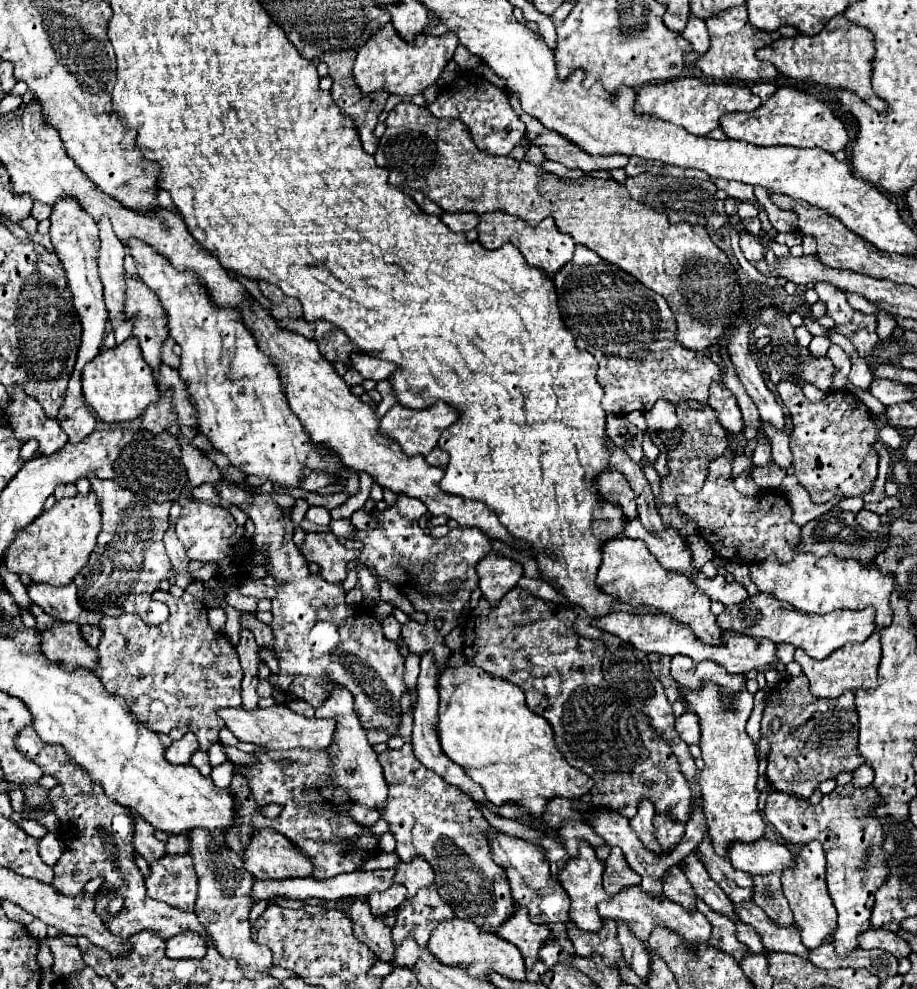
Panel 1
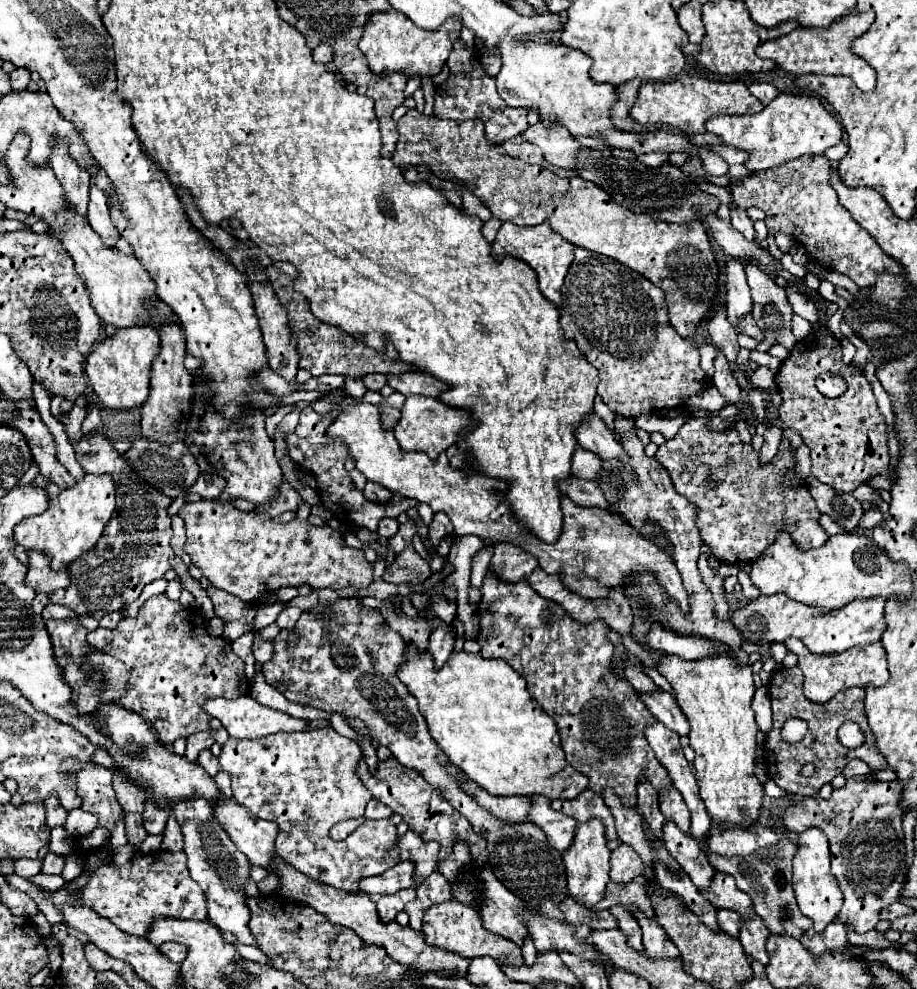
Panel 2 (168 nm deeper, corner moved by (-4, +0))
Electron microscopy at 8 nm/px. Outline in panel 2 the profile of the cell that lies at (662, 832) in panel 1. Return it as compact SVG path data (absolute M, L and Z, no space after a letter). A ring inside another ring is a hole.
M675 787L659 791L659 807L667 821L673 821L685 835L689 833L689 827L691 827L689 811L687 811L687 805L683 803L683 797L679 795Z

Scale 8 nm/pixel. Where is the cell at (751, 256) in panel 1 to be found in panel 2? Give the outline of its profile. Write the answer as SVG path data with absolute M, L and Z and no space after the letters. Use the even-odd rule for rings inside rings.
M731 209L731 225L741 231L741 235L747 239L747 241L753 241L755 239L755 231L753 231L753 221L747 217L745 211L741 209Z

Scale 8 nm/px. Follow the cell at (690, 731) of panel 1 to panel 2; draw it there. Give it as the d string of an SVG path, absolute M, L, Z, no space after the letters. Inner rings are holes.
M657 691L657 693L649 693L649 695L639 695L639 697L667 729L679 733L681 737L687 735L687 717L683 715L681 707L675 703L675 699L669 693Z

